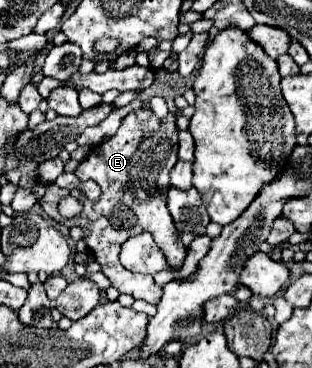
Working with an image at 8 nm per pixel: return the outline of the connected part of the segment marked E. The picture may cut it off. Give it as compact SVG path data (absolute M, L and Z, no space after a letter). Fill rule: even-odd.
M134 110L130 112L118 132L92 148L92 152L78 164L76 176L84 180L94 180L102 188L102 200L100 202L90 202L80 190L60 190L60 188L50 188L50 194L40 198L42 210L58 220L62 226L82 226L84 228L84 240L94 254L96 262L102 266L102 272L110 278L112 286L122 292L130 294L132 298L142 298L150 304L158 304L160 298L160 288L156 288L152 276L146 274L136 274L126 270L118 256L120 256L120 246L126 242L130 236L150 232L156 240L156 244L164 250L166 258L170 258L170 266L176 270L182 266L186 258L186 246L178 238L178 230L174 226L174 220L166 208L166 194L170 188L168 172L172 166L178 162L178 128L176 128L176 116L168 114L166 118L156 118L150 110ZM74 196L78 198L84 208L76 218L64 218L58 212L58 204L62 198Z

